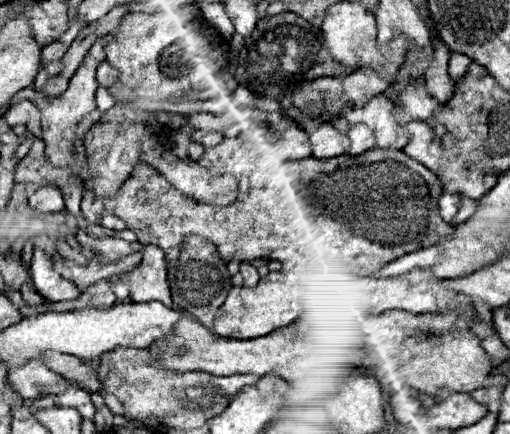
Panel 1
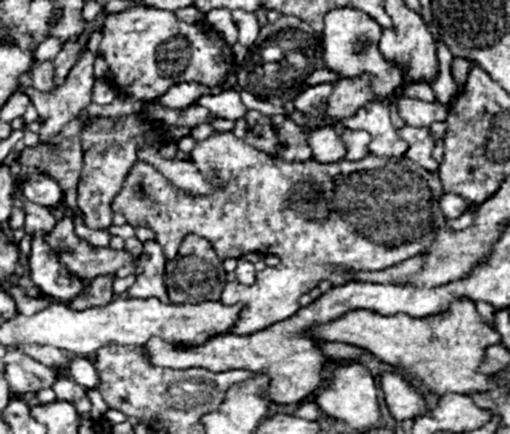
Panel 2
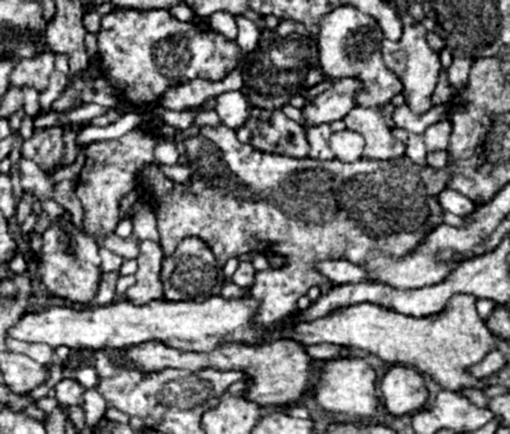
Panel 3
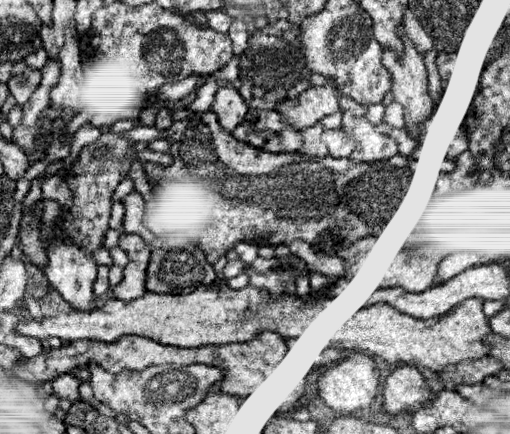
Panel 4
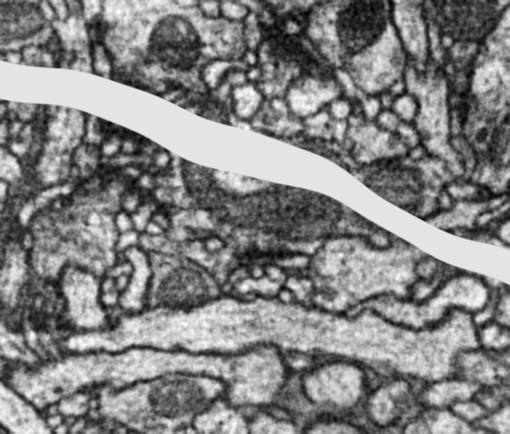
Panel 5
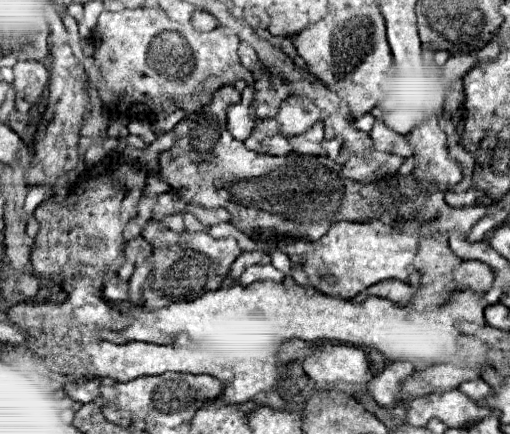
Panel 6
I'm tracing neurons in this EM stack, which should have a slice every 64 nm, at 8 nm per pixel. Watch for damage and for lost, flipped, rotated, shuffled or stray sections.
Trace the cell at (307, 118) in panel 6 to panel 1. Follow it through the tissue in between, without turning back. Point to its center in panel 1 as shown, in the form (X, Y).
(362, 85)

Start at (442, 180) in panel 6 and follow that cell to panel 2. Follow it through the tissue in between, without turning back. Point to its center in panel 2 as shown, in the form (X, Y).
(411, 47)

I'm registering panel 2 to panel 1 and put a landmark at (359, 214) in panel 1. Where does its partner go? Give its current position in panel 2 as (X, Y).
(362, 218)

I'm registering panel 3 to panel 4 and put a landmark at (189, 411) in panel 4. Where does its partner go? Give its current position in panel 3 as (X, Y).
(200, 418)

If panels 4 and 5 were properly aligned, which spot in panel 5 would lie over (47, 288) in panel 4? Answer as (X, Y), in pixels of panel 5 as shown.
(52, 296)

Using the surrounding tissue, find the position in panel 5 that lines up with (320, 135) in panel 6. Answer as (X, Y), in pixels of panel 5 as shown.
(326, 118)

